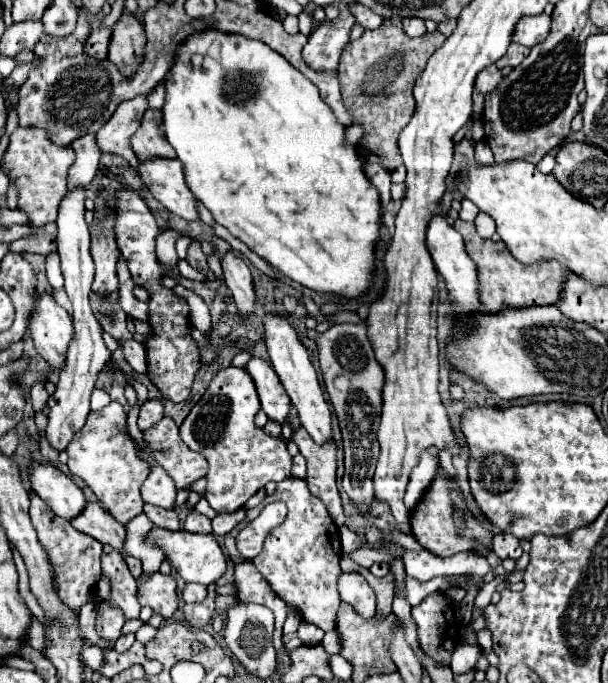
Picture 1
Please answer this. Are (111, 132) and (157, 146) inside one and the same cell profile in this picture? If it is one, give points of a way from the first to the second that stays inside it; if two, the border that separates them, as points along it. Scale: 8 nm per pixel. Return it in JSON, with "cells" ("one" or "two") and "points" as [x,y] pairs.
{"cells":"two","points":[[138,159],[137,155],[133,152],[132,146],[130,145],[130,139],[131,136],[138,130],[142,115],[145,113],[145,110],[148,109]]}

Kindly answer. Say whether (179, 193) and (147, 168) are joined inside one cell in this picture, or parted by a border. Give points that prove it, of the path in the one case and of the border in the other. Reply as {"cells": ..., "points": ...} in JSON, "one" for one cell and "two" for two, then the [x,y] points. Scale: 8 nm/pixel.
{"cells":"one","points":[[170,186]]}

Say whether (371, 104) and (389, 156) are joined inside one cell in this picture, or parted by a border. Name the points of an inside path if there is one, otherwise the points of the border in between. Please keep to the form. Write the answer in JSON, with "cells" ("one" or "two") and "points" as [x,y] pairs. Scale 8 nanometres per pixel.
{"cells":"one","points":[[381,130]]}

